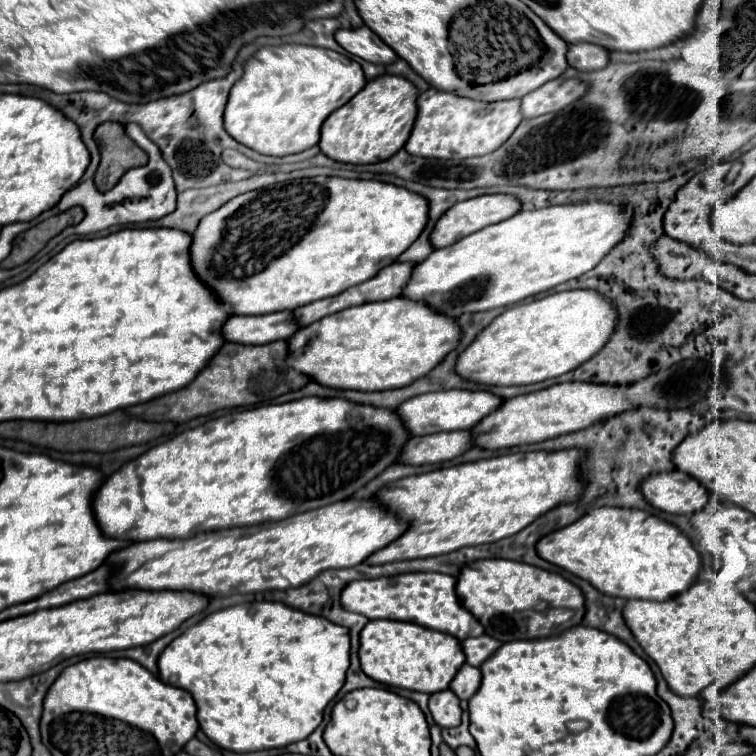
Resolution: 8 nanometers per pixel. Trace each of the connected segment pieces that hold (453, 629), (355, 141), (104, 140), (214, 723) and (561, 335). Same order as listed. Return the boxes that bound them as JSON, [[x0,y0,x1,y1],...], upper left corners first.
[[341,572,483,640],[319,74,419,164],[93,122,147,192],[159,602,349,752],[455,290,617,386]]

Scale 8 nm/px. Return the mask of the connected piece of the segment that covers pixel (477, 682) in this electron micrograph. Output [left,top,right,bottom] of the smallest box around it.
[449,664,481,700]

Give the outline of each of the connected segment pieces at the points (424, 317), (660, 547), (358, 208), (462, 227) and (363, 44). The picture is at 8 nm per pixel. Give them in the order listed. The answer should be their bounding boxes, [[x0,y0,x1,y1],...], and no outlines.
[[287,298,461,392],[539,506,701,600],[191,178,427,316],[429,194,519,248],[335,26,397,64]]

